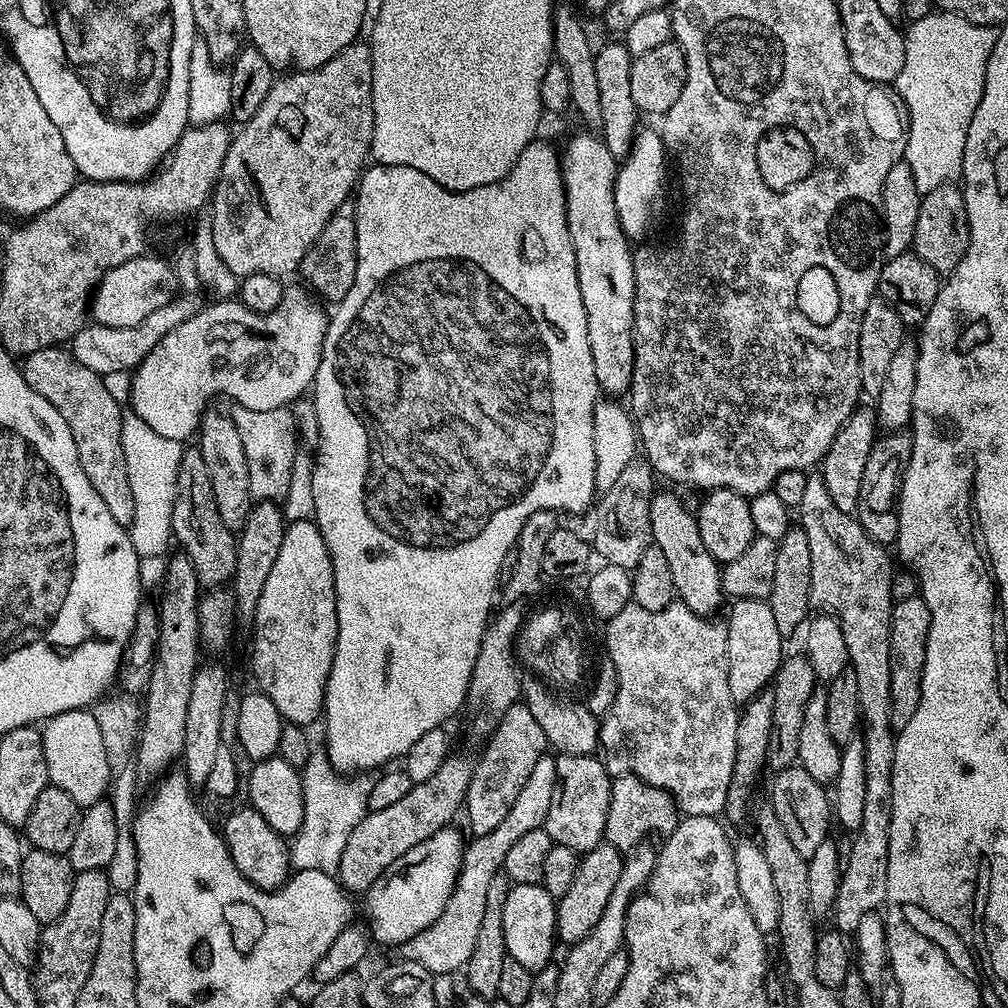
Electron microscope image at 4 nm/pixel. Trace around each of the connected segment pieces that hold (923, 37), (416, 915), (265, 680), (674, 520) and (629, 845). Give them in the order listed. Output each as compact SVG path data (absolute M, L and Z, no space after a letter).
M939 10L921 20L911 21L907 27L904 32L906 62L894 81L894 92L906 109L908 145L904 159L914 174L914 184L923 194L943 184L953 183L963 173L966 134L970 130L970 118L974 118L974 110L978 110L978 102L982 102L986 62L990 58L990 50L994 50L997 29L990 24L975 24L958 14Z
M449 826L438 830L438 834L426 838L424 842L418 842L414 850L406 850L406 854L398 858L398 862L390 862L390 866L386 866L384 873L368 887L363 897L364 912L372 923L370 936L375 943L377 940L380 944L403 946L410 938L422 934L422 930L426 930L426 926L433 924L442 914L442 910L446 910L446 902L456 885L466 847L466 840L463 840L454 829L455 827Z
M293 520L284 529L282 550L266 577L262 598L254 621L256 633L252 636L252 672L256 675L255 687L278 706L278 714L289 724L309 726L321 719L328 675L334 662L338 614L336 613L336 583L334 566L320 528L312 520Z
M657 491L652 497L650 506L650 526L652 527L652 544L658 550L662 550L666 562L670 562L670 574L674 577L674 586L679 603L694 610L699 616L713 617L720 608L720 603L726 600L724 587L720 581L721 565L712 557L710 550L706 550L706 545L702 542L702 534L698 530L693 509L686 508L682 501L672 492Z
M617 776L612 781L610 790L610 810L606 810L606 826L604 827L604 840L614 845L622 854L631 853L645 843L647 836L655 832L667 834L673 832L678 823L678 809L672 795L661 788L652 788L642 783L636 776Z

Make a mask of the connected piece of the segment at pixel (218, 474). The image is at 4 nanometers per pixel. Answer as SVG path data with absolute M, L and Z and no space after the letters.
M205 411L200 418L198 447L202 458L206 458L206 470L210 470L210 486L214 486L214 502L218 502L218 515L228 528L238 530L250 514L254 497L250 452L240 431L234 426L231 415L224 413L223 416L220 412Z

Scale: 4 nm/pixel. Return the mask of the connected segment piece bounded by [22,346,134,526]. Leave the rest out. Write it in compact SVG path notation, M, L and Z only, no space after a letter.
M60 346L34 350L29 356L23 357L22 371L33 390L42 394L42 398L46 398L46 402L50 402L50 406L54 406L62 418L66 418L66 426L70 426L82 470L86 470L90 486L98 490L98 498L106 502L114 522L131 525L134 494L130 490L126 458L122 450L124 418L121 401L113 398L110 390L106 390L102 375L87 369L72 356L71 351Z

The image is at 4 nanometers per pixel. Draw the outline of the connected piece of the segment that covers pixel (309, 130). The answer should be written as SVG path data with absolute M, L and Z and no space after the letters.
M357 42L346 46L330 62L321 68L311 70L292 70L281 75L272 85L270 94L262 102L258 114L247 120L232 137L232 144L226 150L226 158L222 162L220 177L216 179L215 189L210 197L210 211L212 214L212 229L214 230L214 246L218 250L218 258L226 262L226 266L236 275L243 278L250 274L268 274L288 278L291 272L295 273L300 267L302 258L314 246L318 234L330 222L332 215L338 209L349 203L354 189L366 167L372 151L372 135L374 134L374 106L372 105L372 50L367 43Z

